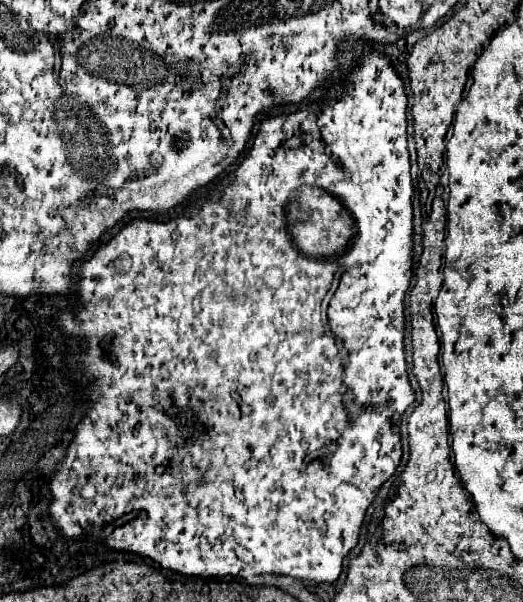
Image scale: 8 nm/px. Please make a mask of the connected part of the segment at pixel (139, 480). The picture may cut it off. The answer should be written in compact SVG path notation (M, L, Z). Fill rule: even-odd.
M378 52L364 54L356 70L350 72L348 94L336 100L336 110L330 110L330 118L328 118L332 122L330 140L322 136L324 146L316 146L312 142L314 138L306 136L306 132L284 132L282 118L268 118L262 122L248 158L234 172L224 177L224 185L230 184L232 192L224 192L224 196L218 202L206 202L200 214L192 218L170 220L170 222L156 222L156 220L146 220L146 218L132 220L110 242L100 246L98 252L88 262L82 264L80 290L78 290L80 310L76 314L64 312L60 326L64 328L66 334L88 340L88 348L84 350L84 354L78 354L76 346L72 346L72 354L76 356L76 360L70 358L68 366L82 372L82 374L76 374L78 382L86 382L88 386L96 386L96 388L86 390L86 396L92 402L90 410L86 412L82 422L76 426L76 434L68 446L68 454L62 460L62 464L58 464L50 480L52 518L64 536L80 536L84 524L104 526L104 524L112 524L122 514L134 512L134 518L130 522L126 522L123 527L114 528L114 531L106 538L105 544L116 550L128 550L128 552L148 556L156 560L160 566L170 568L174 572L188 574L188 576L202 576L202 578L228 576L228 574L240 576L240 578L250 578L256 574L286 574L286 576L306 578L314 582L338 580L342 572L342 558L358 542L358 534L360 534L360 526L362 526L368 502L374 500L374 494L378 492L378 488L396 472L396 466L400 464L400 458L402 458L400 430L398 430L400 416L414 402L414 390L410 386L406 360L404 360L404 328L406 328L404 297L410 286L410 278L412 278L412 194L414 194L406 137L406 102L408 100L406 100L404 84L394 72L394 68L390 66L390 62ZM302 184L330 186L330 194L336 196L346 206L350 216L356 220L356 234L352 242L348 244L350 247L346 248L340 284L326 310L330 332L326 330L322 322L320 304L326 294L326 288L331 286L333 279L331 270L338 270L340 264L334 257L317 258L302 254L292 242L286 230L286 222L284 222L284 204L290 196L290 190ZM124 256L128 256L130 260L126 262ZM272 266L284 272L284 282L278 288L268 288L266 282L262 280L264 272ZM107 334L114 336L114 342L107 350L105 349L107 352L105 357L101 356L99 342L103 341L100 339L101 335ZM346 388L350 388L354 404L356 404L356 418L352 426L344 424L346 420L350 420L350 413L343 405ZM232 392L238 392L240 398L248 406L252 406L250 416L244 416L240 412L240 406L232 398ZM166 400L170 402L170 408L178 408L178 410L166 412ZM326 410L330 410L330 416L323 416ZM138 422L140 422L140 436L134 438L134 428ZM336 440L338 440L338 448L332 454L328 456L320 454L320 456L310 458L312 452ZM90 480L92 480L92 492L82 492Z

